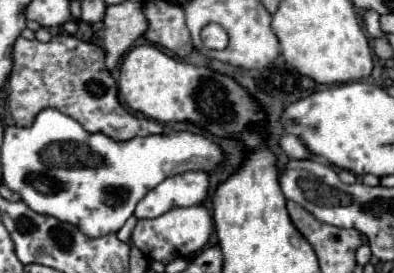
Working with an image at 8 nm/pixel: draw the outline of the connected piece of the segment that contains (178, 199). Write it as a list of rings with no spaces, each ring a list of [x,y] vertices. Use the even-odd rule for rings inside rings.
[[[191,171],[191,173],[167,177],[167,181],[159,183],[143,197],[143,201],[139,201],[135,209],[135,217],[155,219],[175,207],[201,205],[207,199],[209,185],[211,181],[205,171]]]

